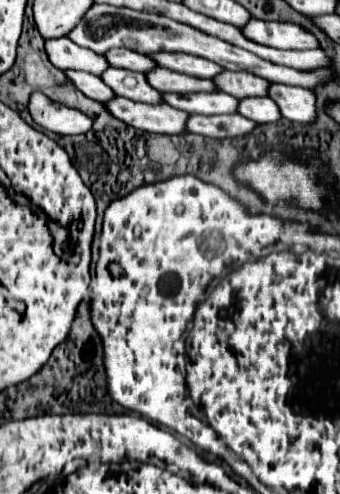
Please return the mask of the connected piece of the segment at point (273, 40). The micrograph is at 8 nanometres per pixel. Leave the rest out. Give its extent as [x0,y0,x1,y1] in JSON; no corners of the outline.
[241,18,319,50]

